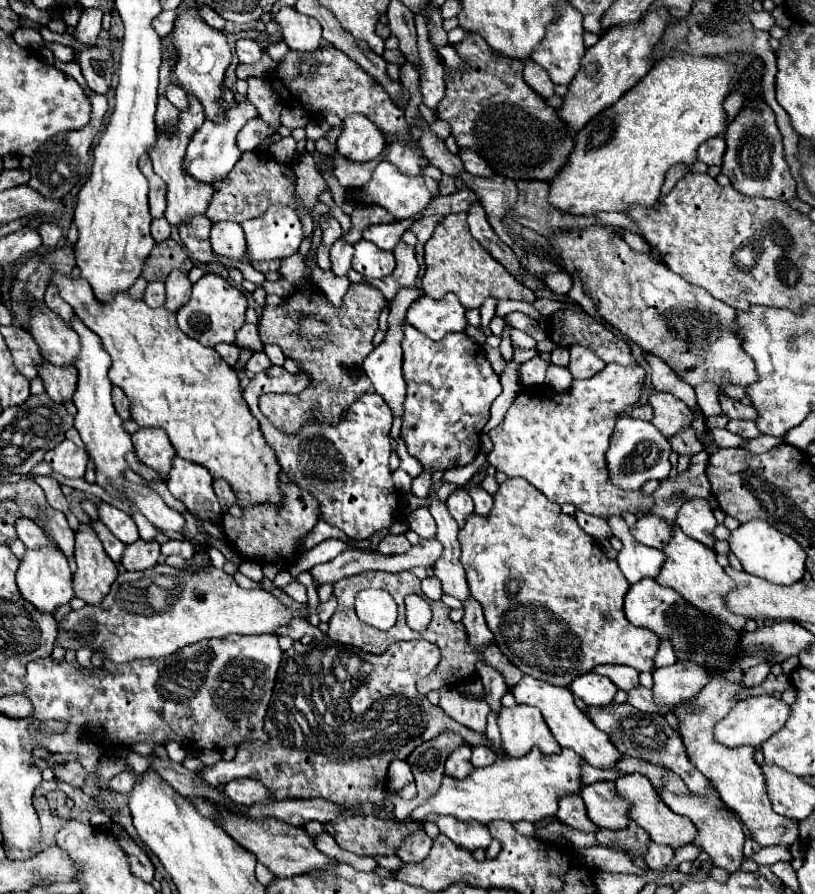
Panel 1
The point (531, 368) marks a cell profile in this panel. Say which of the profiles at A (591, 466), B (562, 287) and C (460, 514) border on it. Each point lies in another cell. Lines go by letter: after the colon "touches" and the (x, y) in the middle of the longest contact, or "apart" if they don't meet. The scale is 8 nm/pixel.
A: touches (534, 386)
B: apart
C: apart

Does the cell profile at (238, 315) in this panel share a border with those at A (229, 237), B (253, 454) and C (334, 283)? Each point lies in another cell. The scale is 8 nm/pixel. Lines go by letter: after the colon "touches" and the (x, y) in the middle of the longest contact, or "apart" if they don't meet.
A: apart
B: touches (189, 336)
C: apart

